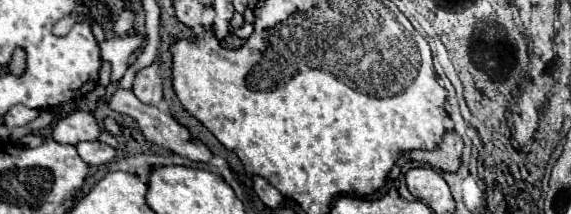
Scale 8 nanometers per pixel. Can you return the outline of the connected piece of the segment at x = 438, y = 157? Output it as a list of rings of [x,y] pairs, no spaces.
[[[446,131],[444,139],[432,151],[412,151],[412,159],[424,161],[442,171],[456,171],[460,167],[462,139],[456,131]]]

